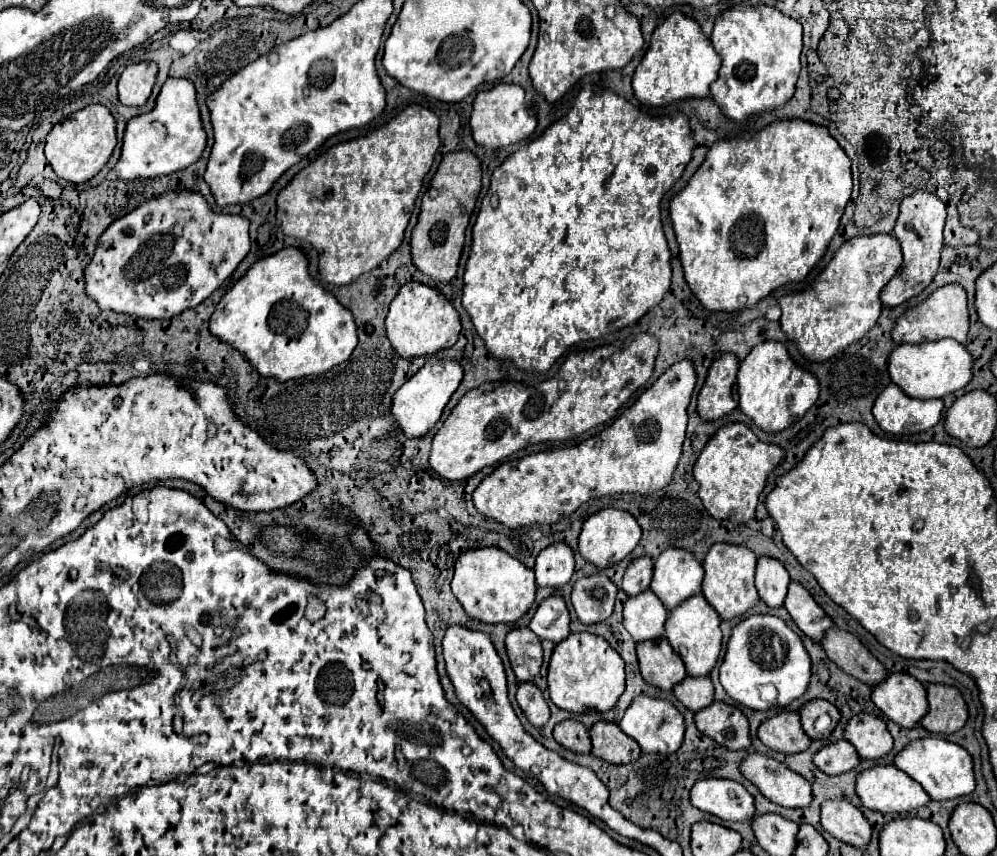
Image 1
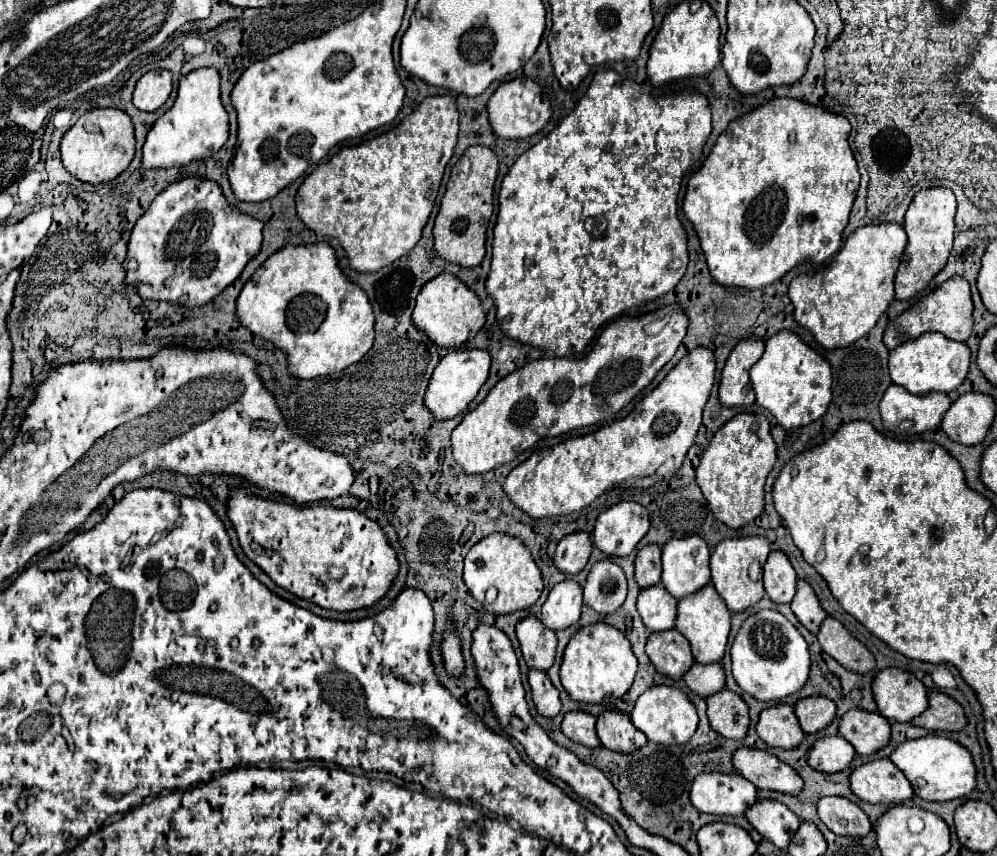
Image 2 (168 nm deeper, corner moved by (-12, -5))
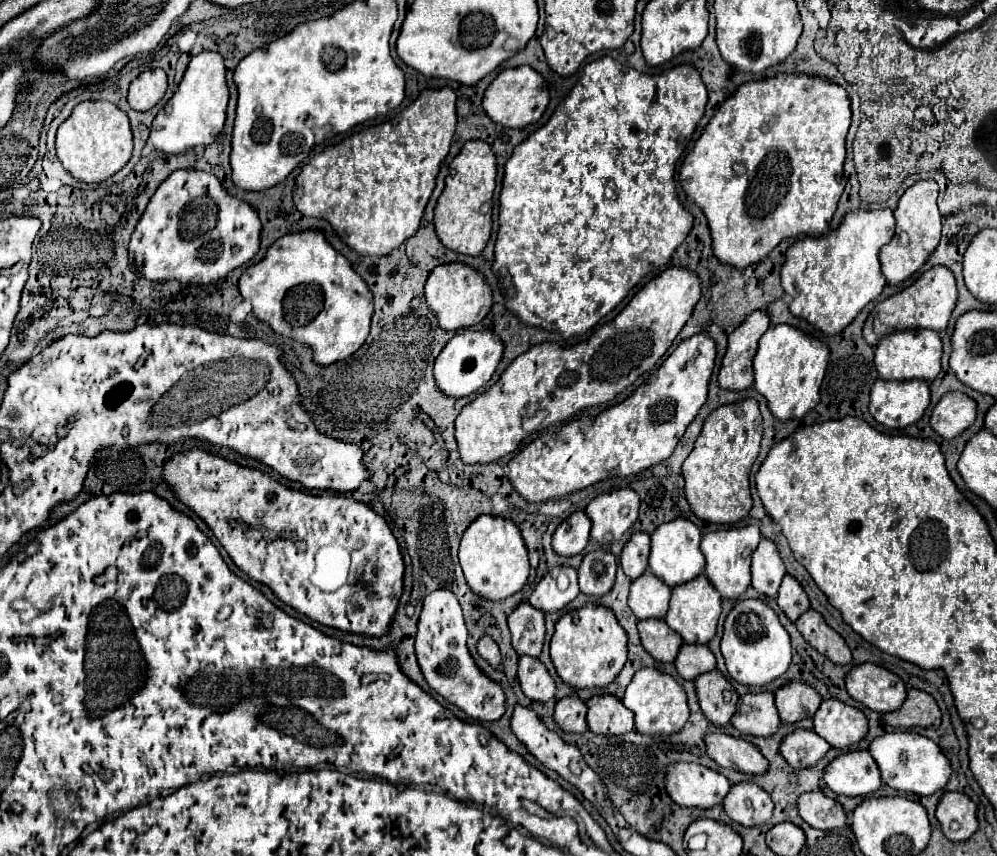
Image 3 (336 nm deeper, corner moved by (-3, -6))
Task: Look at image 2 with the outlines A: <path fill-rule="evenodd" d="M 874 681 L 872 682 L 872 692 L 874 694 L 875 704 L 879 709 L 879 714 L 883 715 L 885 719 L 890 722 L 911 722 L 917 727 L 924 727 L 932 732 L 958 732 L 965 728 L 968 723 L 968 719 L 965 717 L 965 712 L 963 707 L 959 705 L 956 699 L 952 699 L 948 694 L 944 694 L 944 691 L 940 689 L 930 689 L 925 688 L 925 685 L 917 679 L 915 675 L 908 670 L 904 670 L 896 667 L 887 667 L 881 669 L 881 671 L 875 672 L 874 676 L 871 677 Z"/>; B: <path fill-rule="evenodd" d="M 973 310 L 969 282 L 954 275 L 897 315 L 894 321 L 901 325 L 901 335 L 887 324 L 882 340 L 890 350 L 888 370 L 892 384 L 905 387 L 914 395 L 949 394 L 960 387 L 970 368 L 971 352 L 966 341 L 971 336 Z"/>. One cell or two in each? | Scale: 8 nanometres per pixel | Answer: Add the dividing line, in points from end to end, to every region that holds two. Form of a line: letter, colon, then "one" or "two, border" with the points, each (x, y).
A: two, border (928, 690), (926, 692), (927, 706), (911, 720)
B: two, border (965, 342), (948, 338), (941, 332), (928, 331), (915, 338), (904, 340), (890, 350)

